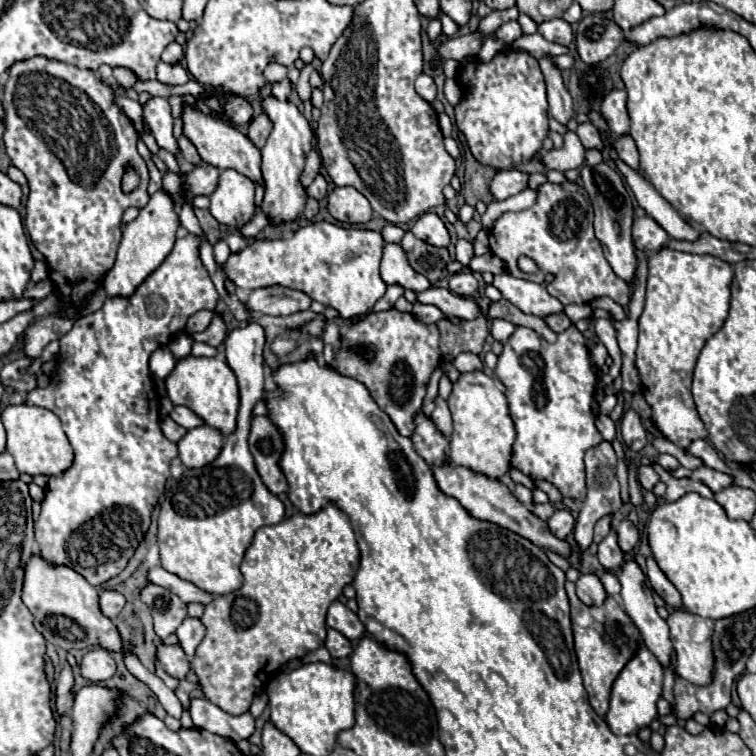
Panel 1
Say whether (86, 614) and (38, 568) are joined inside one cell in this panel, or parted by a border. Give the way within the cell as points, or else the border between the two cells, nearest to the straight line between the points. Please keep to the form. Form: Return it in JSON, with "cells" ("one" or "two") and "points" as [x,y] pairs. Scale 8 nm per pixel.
{"cells":"one","points":[[63,590]]}

